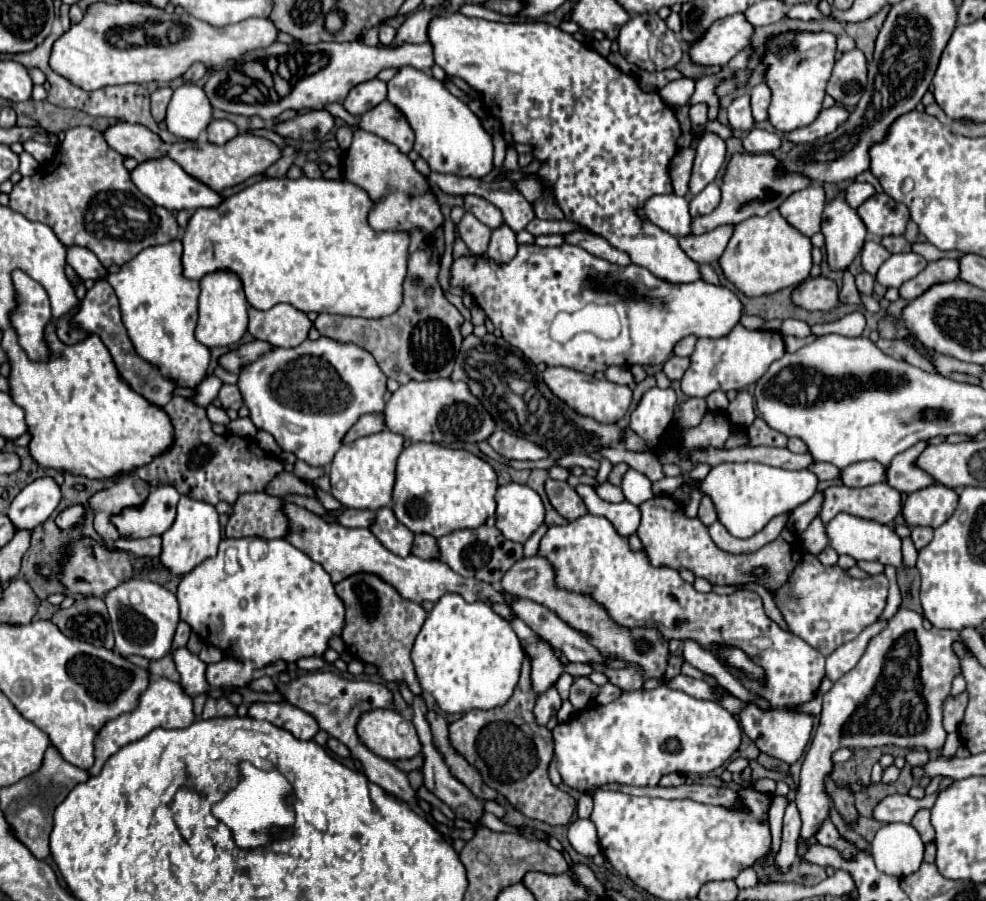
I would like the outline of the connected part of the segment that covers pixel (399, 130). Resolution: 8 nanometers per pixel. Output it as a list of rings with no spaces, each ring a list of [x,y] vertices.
[[[382,101],[380,105],[376,105],[368,113],[364,113],[362,121],[360,121],[360,129],[386,139],[388,143],[396,145],[402,153],[408,153],[414,145],[414,133],[410,129],[408,121],[388,101]]]

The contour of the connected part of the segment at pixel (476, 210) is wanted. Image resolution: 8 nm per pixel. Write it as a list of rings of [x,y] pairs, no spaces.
[[[464,195],[464,211],[474,213],[484,225],[488,225],[492,229],[502,225],[500,209],[496,209],[492,203],[488,203],[486,199],[482,199],[478,195]]]

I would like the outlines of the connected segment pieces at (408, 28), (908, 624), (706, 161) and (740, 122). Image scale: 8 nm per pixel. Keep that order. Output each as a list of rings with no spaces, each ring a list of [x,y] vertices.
[[[442,3],[438,7],[432,9],[422,9],[422,11],[414,11],[406,17],[406,21],[402,23],[402,27],[396,33],[396,43],[424,43],[428,41],[428,25],[434,17],[444,15],[448,3]]]
[[[898,609],[896,615],[888,621],[886,629],[882,629],[876,637],[870,639],[866,653],[858,661],[854,669],[850,669],[846,675],[842,675],[834,687],[824,695],[824,705],[820,713],[820,723],[816,729],[816,735],[812,739],[812,745],[804,757],[802,773],[800,773],[800,787],[796,791],[796,805],[802,815],[802,841],[808,841],[814,837],[822,823],[830,819],[832,809],[832,797],[826,791],[826,777],[834,771],[832,753],[850,747],[884,747],[884,745],[898,745],[904,749],[916,749],[924,747],[928,751],[942,749],[946,731],[942,727],[942,701],[950,695],[952,679],[956,673],[960,673],[960,663],[956,659],[956,653],[952,651],[952,643],[960,641],[960,635],[956,631],[940,631],[932,627],[926,631],[922,627],[922,615],[910,609]]]
[[[706,131],[700,143],[696,145],[696,161],[690,179],[690,195],[700,193],[708,183],[712,183],[724,165],[726,143],[716,133]]]
[[[748,93],[732,99],[732,103],[728,105],[728,119],[730,119],[730,127],[738,129],[738,131],[750,131],[754,127]]]

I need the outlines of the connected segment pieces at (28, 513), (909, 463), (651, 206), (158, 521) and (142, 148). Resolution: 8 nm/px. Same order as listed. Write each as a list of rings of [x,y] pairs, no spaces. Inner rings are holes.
[[[42,477],[24,487],[8,509],[8,519],[16,531],[36,529],[60,503],[60,487],[50,479]]]
[[[918,441],[914,447],[910,447],[908,451],[896,455],[892,459],[892,463],[886,467],[886,483],[894,489],[898,489],[900,493],[914,493],[922,487],[932,485],[932,477],[928,477],[922,469],[914,469],[914,461],[920,455],[922,447],[926,447],[928,441]]]
[[[674,193],[648,199],[638,215],[650,219],[654,225],[674,237],[686,237],[688,233],[692,233],[692,215],[688,213],[686,199]]]
[[[172,485],[154,487],[142,505],[124,507],[110,517],[110,523],[118,529],[120,539],[142,539],[162,535],[176,519],[176,505],[180,493]]]
[[[116,121],[104,131],[104,139],[114,151],[124,157],[134,157],[138,163],[162,155],[162,139],[144,125]]]

